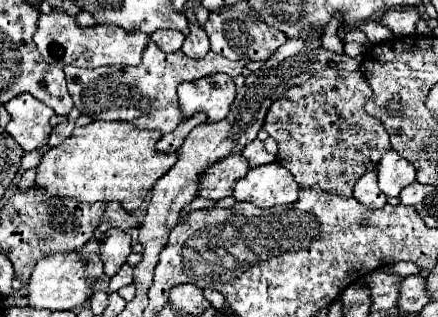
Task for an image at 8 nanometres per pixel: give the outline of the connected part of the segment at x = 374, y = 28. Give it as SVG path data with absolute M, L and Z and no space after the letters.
M366 21L366 23L360 25L360 29L364 31L364 35L368 37L370 43L382 43L382 41L394 37L394 33L388 27L384 27L382 23L378 23L378 21Z

